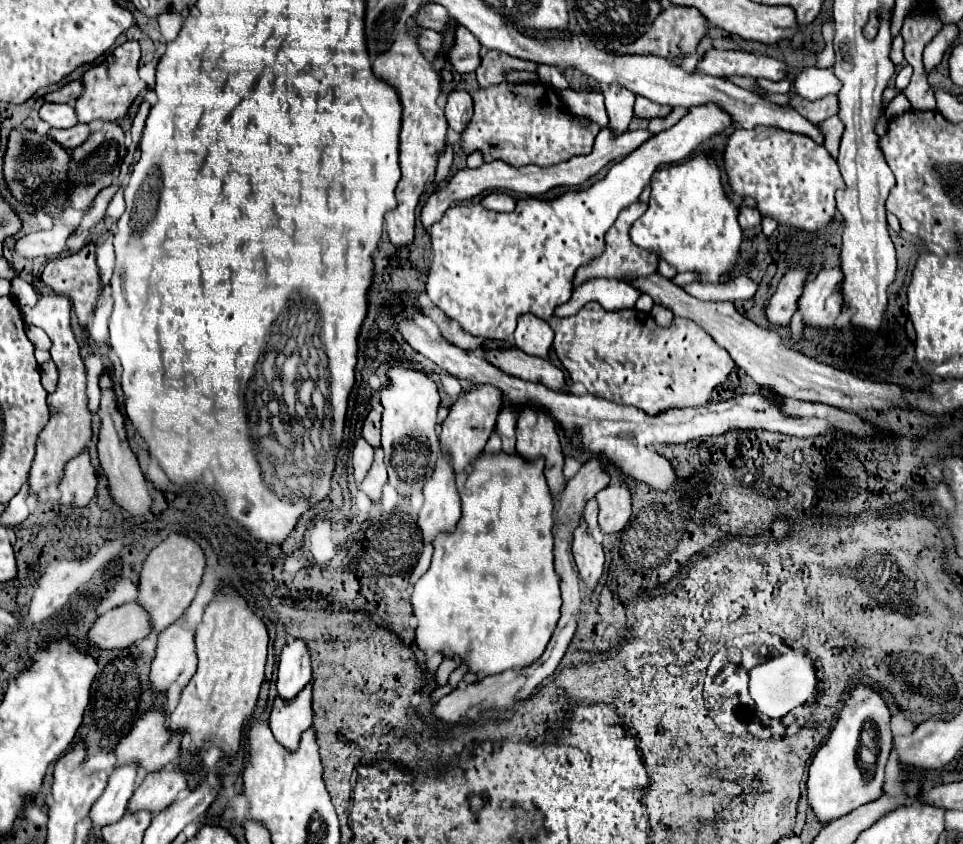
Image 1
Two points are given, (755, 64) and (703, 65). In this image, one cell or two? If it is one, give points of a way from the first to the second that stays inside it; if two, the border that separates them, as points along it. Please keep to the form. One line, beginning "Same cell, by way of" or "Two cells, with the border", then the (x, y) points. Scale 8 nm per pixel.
Same cell, by way of (729, 54)

